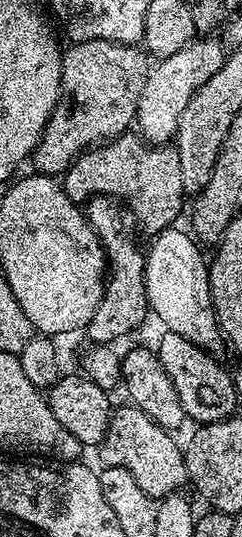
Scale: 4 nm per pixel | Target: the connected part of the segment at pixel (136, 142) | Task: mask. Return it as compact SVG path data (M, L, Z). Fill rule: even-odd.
M130 131L115 141L95 145L81 153L66 170L60 184L68 199L79 207L96 197L104 197L121 203L128 213L130 208L135 223L149 235L160 234L173 226L181 213L183 216L182 200L188 197L184 179L180 175L177 148L173 144L149 144Z

